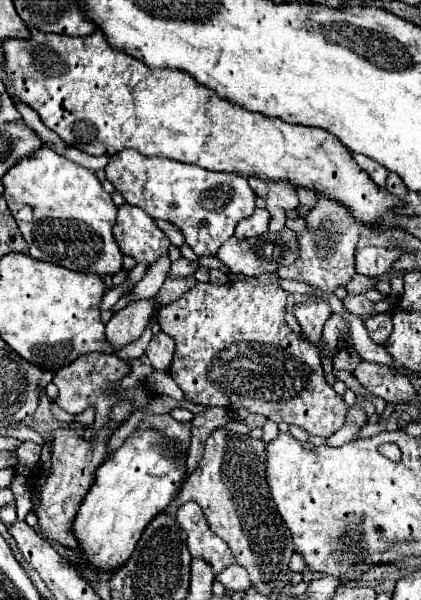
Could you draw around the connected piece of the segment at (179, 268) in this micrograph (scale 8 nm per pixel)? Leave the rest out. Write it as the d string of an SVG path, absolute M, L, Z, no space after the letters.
M181 257L177 261L171 264L171 268L168 276L174 278L174 276L188 276L191 274L191 261Z

